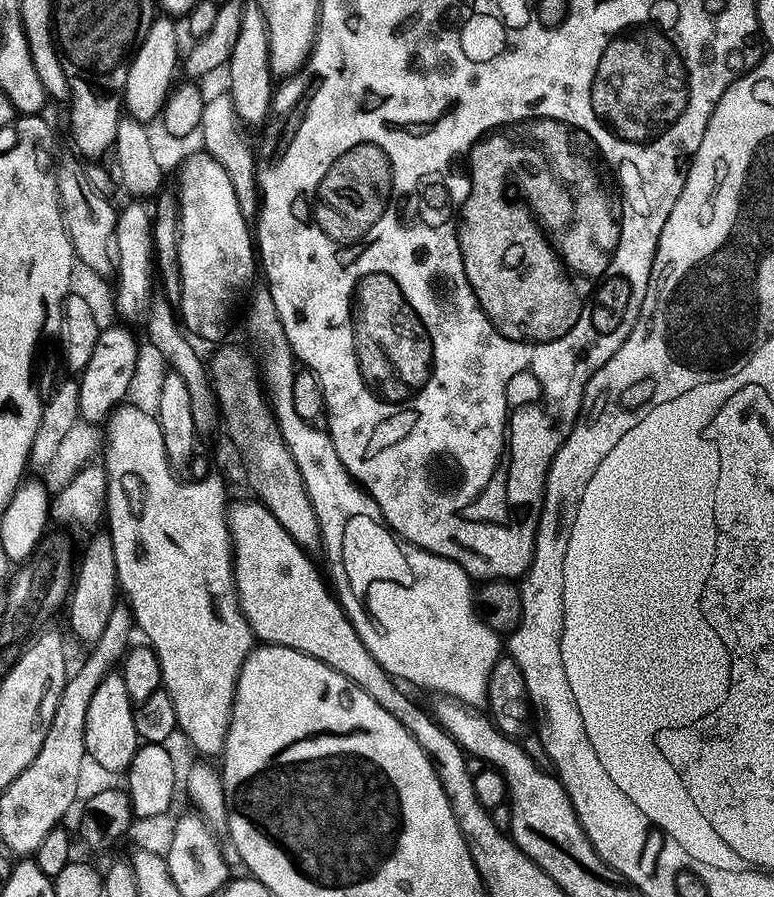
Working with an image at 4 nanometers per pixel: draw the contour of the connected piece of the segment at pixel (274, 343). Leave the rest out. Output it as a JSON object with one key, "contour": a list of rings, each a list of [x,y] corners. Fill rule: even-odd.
{"contour":[[[260,286],[254,294],[254,302],[248,316],[248,324],[250,326],[250,332],[254,336],[266,362],[262,364],[262,374],[264,374],[264,384],[268,391],[268,400],[270,403],[270,410],[273,414],[273,419],[276,422],[276,426],[280,432],[280,436],[283,441],[286,442],[287,449],[290,450],[291,457],[294,458],[295,465],[298,466],[298,470],[302,474],[302,482],[305,483],[305,490],[309,494],[309,500],[313,504],[316,512],[322,512],[322,518],[324,518],[324,510],[326,506],[332,508],[334,504],[342,504],[346,502],[346,496],[348,492],[346,490],[354,490],[356,481],[352,479],[352,475],[346,470],[346,466],[342,465],[342,460],[338,456],[338,452],[334,449],[334,442],[332,437],[328,435],[325,429],[320,429],[312,426],[308,420],[304,420],[299,417],[298,410],[294,407],[294,376],[296,375],[296,359],[292,353],[292,348],[289,346],[288,339],[285,336],[285,328],[281,326],[280,319],[277,316],[277,308],[273,304],[272,295],[270,294],[266,286]]]}

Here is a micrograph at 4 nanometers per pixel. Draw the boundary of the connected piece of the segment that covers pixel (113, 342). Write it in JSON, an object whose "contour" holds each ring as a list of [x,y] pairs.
{"contour":[[[114,324],[101,329],[90,361],[81,371],[79,383],[79,417],[85,422],[101,425],[128,395],[135,370],[139,343],[131,332]]]}

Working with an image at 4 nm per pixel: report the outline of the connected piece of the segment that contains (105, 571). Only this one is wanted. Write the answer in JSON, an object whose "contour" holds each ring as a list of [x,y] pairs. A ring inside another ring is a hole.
{"contour":[[[106,530],[95,531],[91,536],[93,537],[82,554],[81,562],[79,559],[66,606],[69,614],[68,622],[86,646],[94,645],[104,633],[108,618],[118,603],[119,593],[113,538]]]}

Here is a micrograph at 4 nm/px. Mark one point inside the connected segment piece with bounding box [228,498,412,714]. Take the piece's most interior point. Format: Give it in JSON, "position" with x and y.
{"position":[286,602]}

